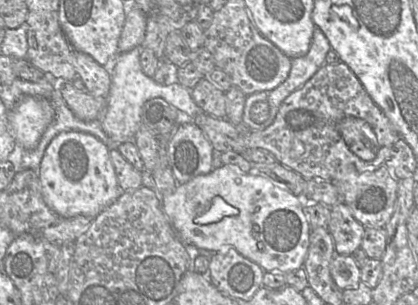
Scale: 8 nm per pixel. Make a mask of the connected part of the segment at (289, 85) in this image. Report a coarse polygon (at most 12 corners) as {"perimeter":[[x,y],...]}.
{"perimeter":[[315,26],[307,54],[292,59],[286,80],[269,92],[267,120],[325,64],[331,46]]}

